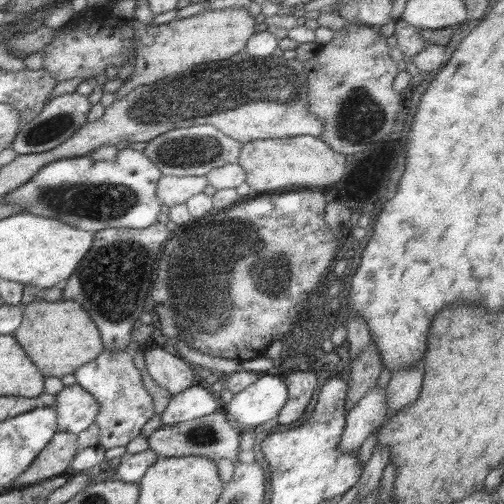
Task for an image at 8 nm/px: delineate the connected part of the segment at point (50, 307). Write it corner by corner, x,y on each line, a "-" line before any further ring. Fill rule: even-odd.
74,300
33,301
25,305
22,316
23,322
13,333
13,338
44,377
61,378
73,374
76,368
93,360
104,349
89,314

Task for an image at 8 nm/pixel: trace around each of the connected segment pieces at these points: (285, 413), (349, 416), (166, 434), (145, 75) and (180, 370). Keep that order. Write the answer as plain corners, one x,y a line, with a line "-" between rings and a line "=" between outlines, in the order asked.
305,371
290,373
284,383
288,395
275,419
275,422
279,422
279,424
289,424
297,420
303,414
305,406
315,392
315,386
317,386
315,373
=
373,386
346,413
344,429
339,435
336,448
340,452
356,452
365,438
384,421
387,410
385,403
384,389
379,390
=
218,410
193,420
170,425
160,424
148,437
148,442
151,447
156,447
159,457
199,455
214,463
220,458
226,458
236,464
237,460
233,458
237,456
239,450
239,438
241,438
241,431
233,429
231,424
227,423
227,415
222,410
=
245,7
203,9
195,15
173,19
167,24
141,24
134,19
129,19
129,24
134,28
134,67
130,79
114,92
115,99
123,98
140,84
151,84
164,76
189,71
201,63
231,58
244,50
247,39
258,25
=
162,348
144,351
144,362
149,376
162,390
170,395
177,394
191,386
193,366
175,353

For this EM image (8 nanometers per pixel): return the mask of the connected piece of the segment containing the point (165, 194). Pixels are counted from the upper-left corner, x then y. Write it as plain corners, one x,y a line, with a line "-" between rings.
161,175
157,180
156,196
163,209
184,204
191,196
200,194
207,186
203,176

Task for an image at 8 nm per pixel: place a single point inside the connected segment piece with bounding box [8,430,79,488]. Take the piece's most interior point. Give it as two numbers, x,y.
54,459

